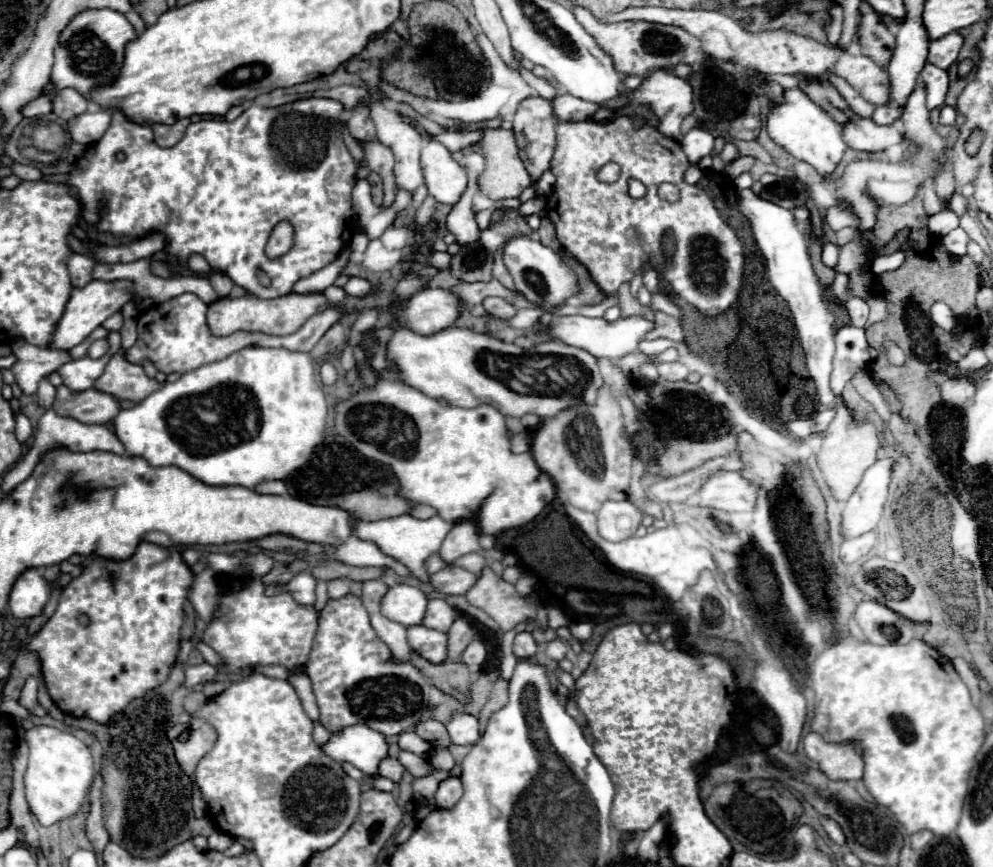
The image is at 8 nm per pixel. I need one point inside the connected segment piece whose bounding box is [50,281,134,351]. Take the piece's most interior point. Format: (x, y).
(89, 306)

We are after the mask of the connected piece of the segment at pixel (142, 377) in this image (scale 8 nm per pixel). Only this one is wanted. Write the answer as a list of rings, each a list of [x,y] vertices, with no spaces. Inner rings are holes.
[[[120,349],[106,365],[104,373],[94,383],[96,391],[110,393],[122,401],[140,403],[150,393],[158,391],[164,383],[148,377],[142,365],[126,361],[126,349]]]

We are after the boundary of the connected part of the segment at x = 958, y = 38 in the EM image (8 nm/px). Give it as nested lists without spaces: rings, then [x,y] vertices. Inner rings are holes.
[[[958,31],[948,33],[946,37],[940,37],[940,39],[930,41],[928,63],[936,65],[940,69],[948,69],[952,63],[956,63],[962,45],[964,45],[964,37]]]

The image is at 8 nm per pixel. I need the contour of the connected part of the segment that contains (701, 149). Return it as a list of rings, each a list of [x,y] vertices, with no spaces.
[[[694,127],[694,129],[690,129],[690,131],[684,135],[684,139],[680,141],[680,145],[682,145],[682,149],[684,149],[684,153],[686,153],[686,157],[690,159],[692,165],[696,165],[702,157],[710,155],[710,151],[708,151],[708,149],[712,149],[710,137],[712,137],[712,135],[710,135],[706,129]]]

